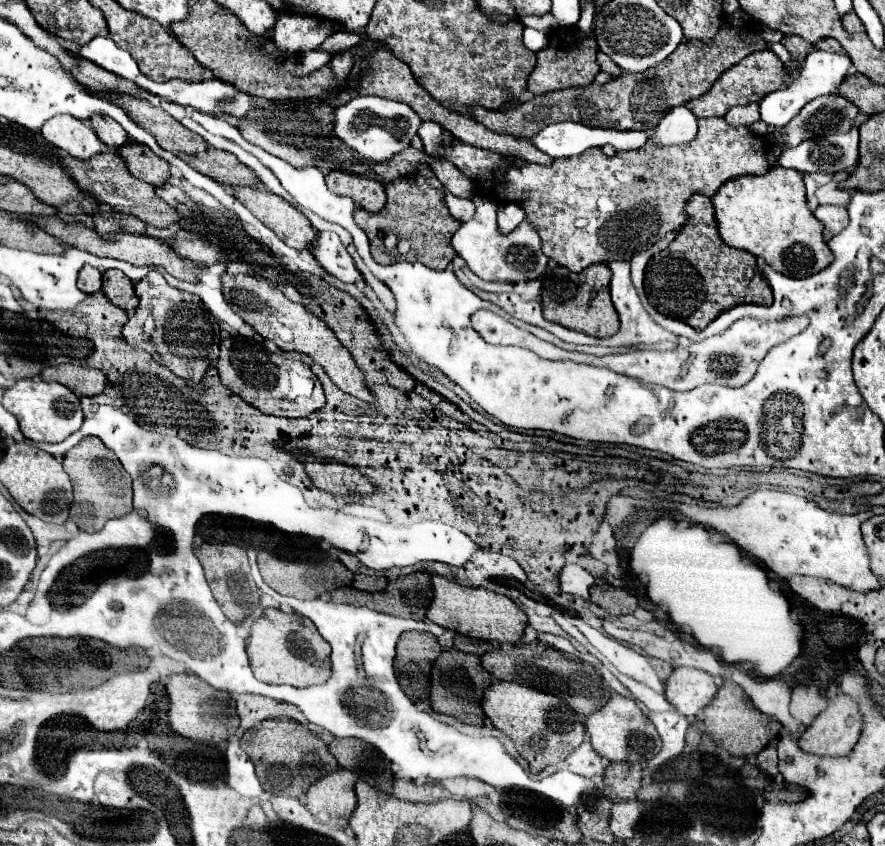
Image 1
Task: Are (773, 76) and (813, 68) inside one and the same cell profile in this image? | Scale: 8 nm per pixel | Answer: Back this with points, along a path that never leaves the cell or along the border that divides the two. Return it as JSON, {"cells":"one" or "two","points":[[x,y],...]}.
{"cells":"two","points":[[759,103],[766,94],[787,88],[792,81],[793,75]]}

